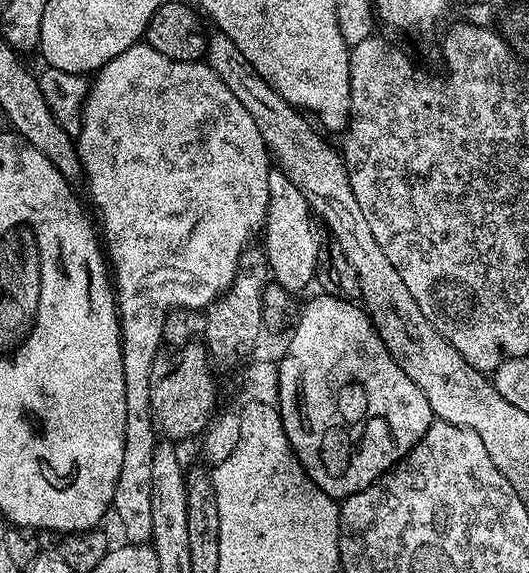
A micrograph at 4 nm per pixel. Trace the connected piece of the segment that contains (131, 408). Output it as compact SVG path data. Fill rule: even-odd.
M136 44L125 48L121 56L109 60L94 75L93 85L83 103L82 122L77 135L77 149L82 177L87 177L87 190L91 193L91 202L99 213L101 238L105 243L105 254L113 271L113 289L119 311L119 328L123 332L123 371L125 372L125 456L121 456L121 476L117 476L117 488L111 501L113 514L119 517L119 526L128 543L147 544L151 542L152 523L152 465L154 450L157 445L157 427L151 413L149 400L149 376L153 368L153 360L159 355L164 345L163 329L167 313L176 308L206 308L214 304L233 284L235 273L243 251L252 245L251 238L263 229L269 208L269 172L273 168L273 159L267 149L265 140L261 140L261 132L257 132L257 124L253 124L253 116L245 112L245 104L225 88L221 76L213 72L206 61L182 62L169 60L169 56L161 56L157 48L146 44Z

